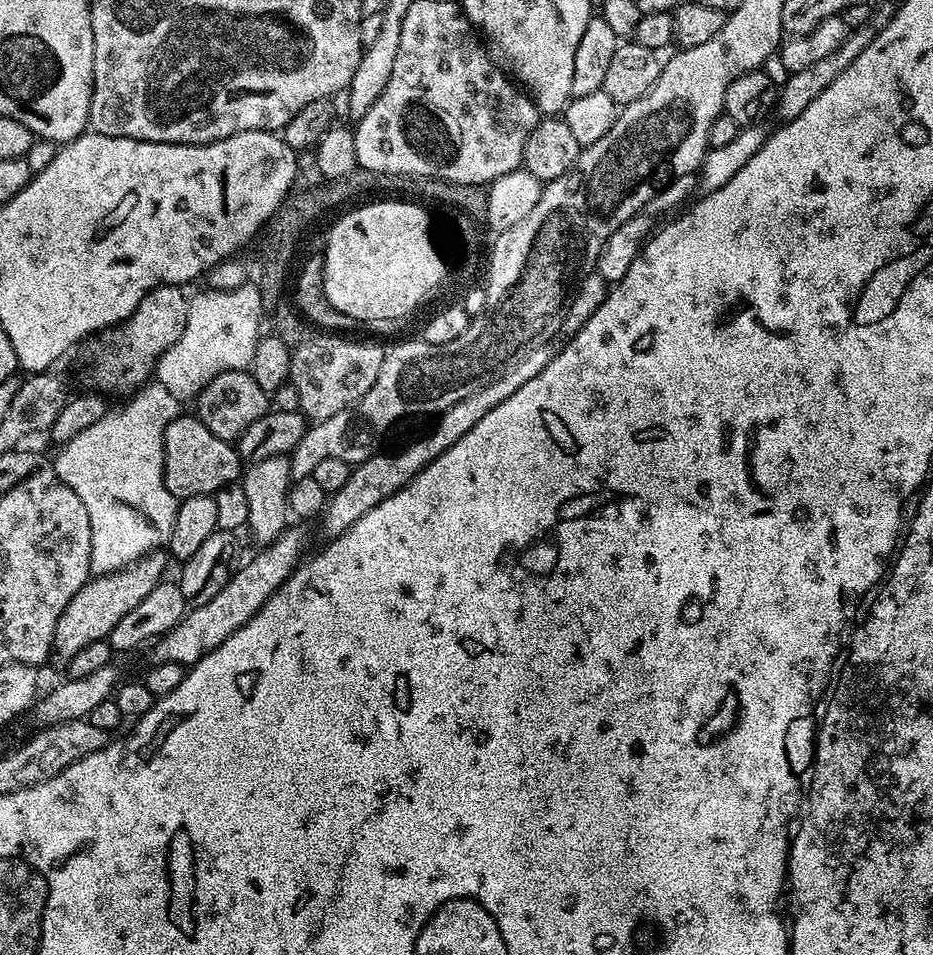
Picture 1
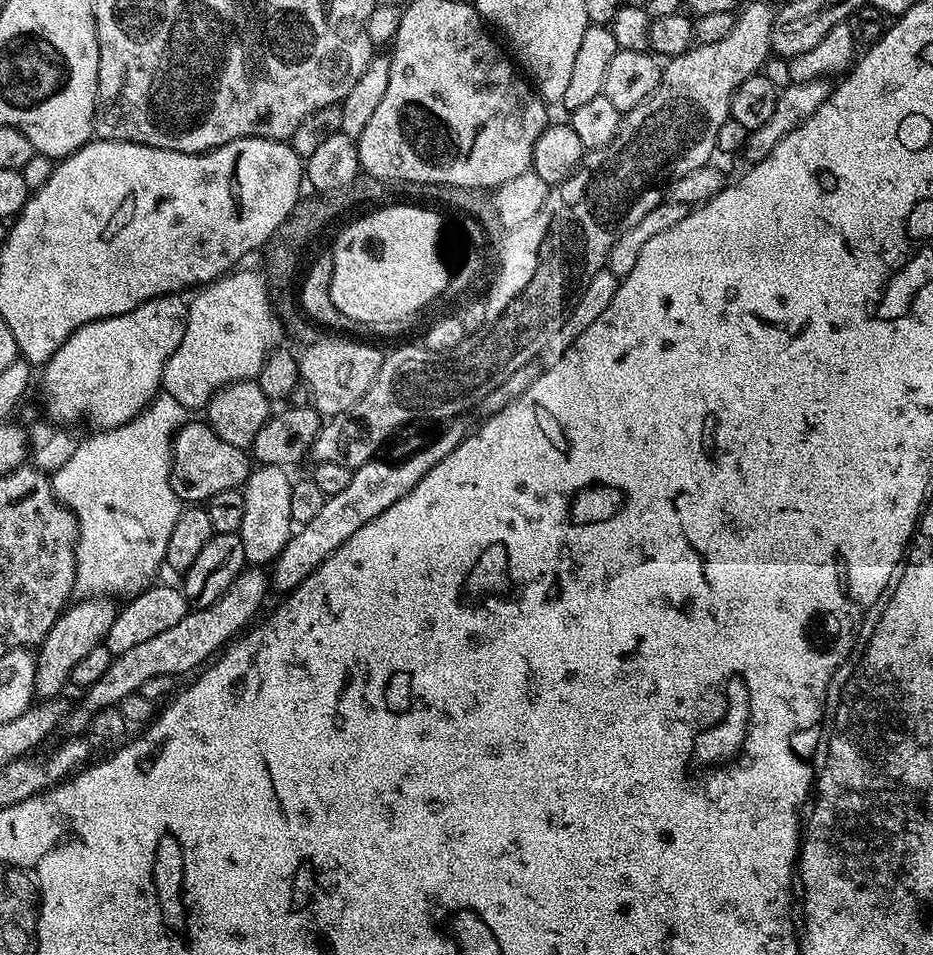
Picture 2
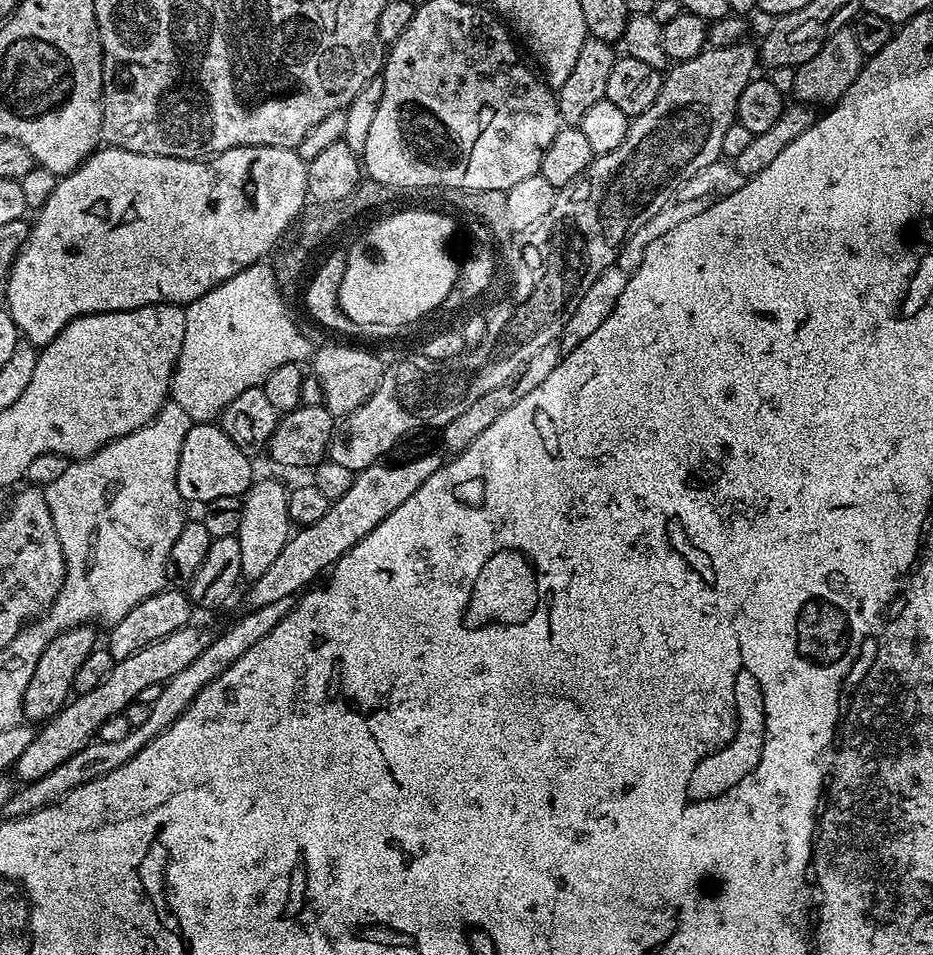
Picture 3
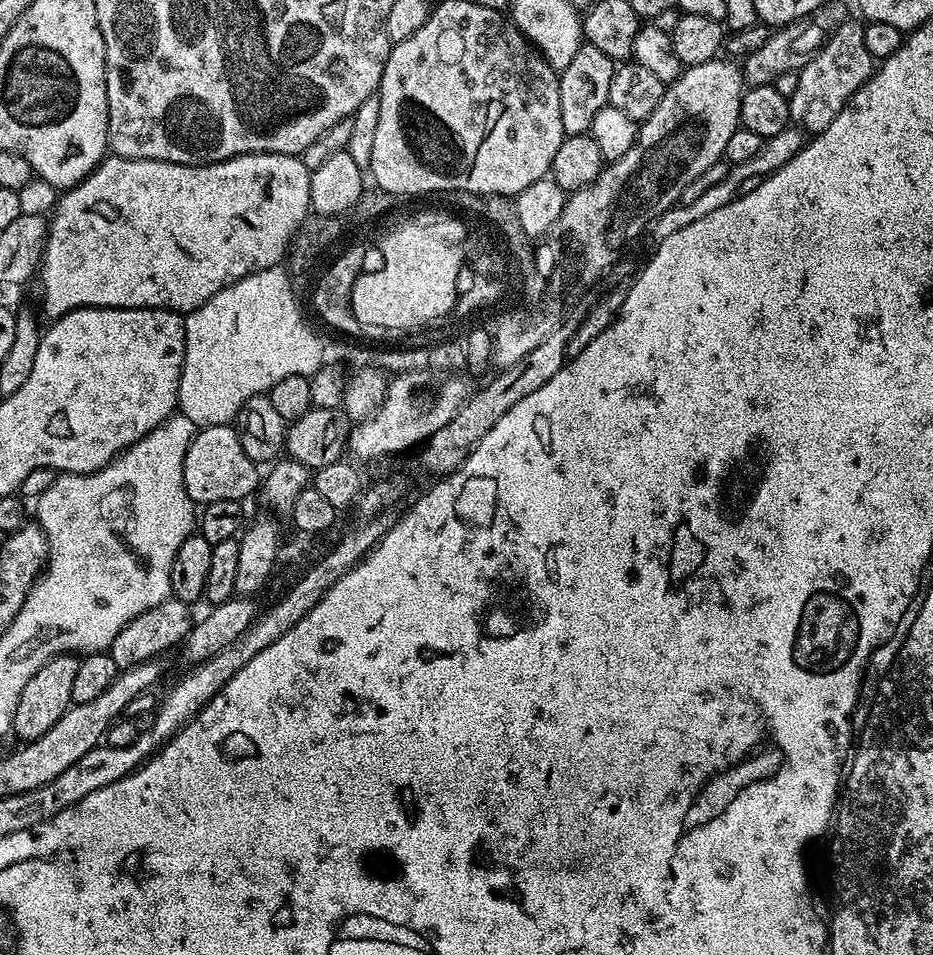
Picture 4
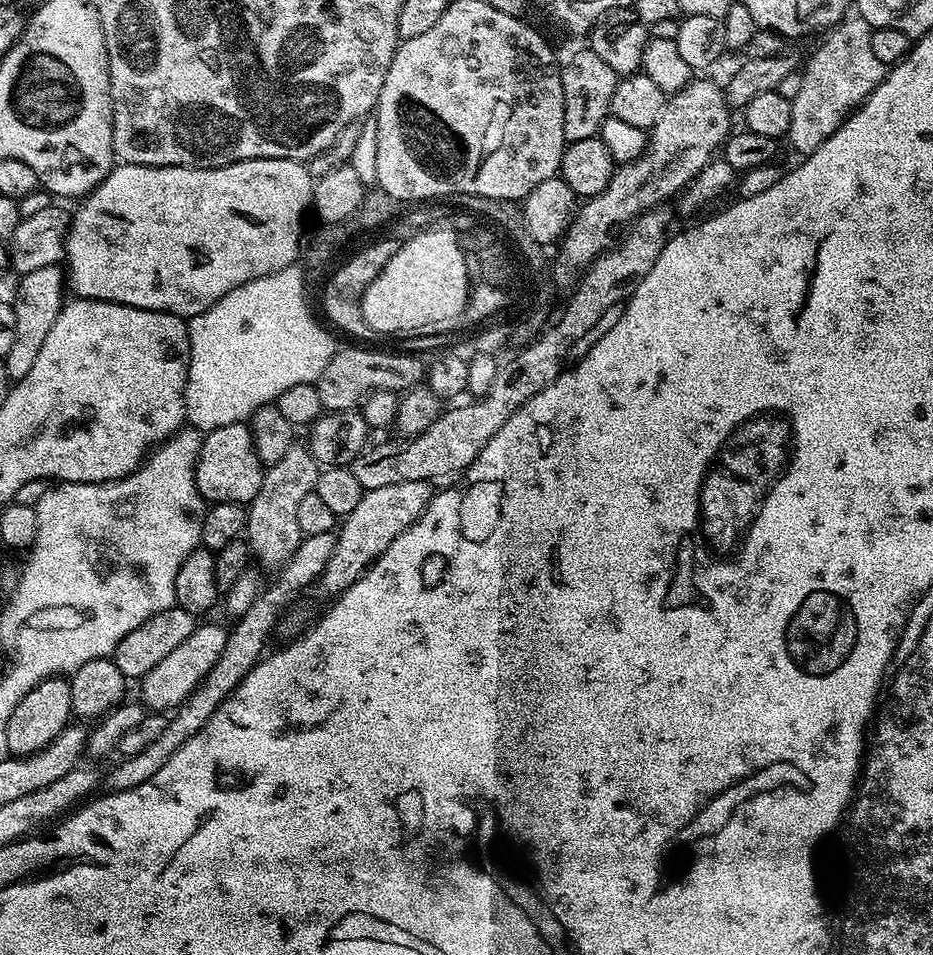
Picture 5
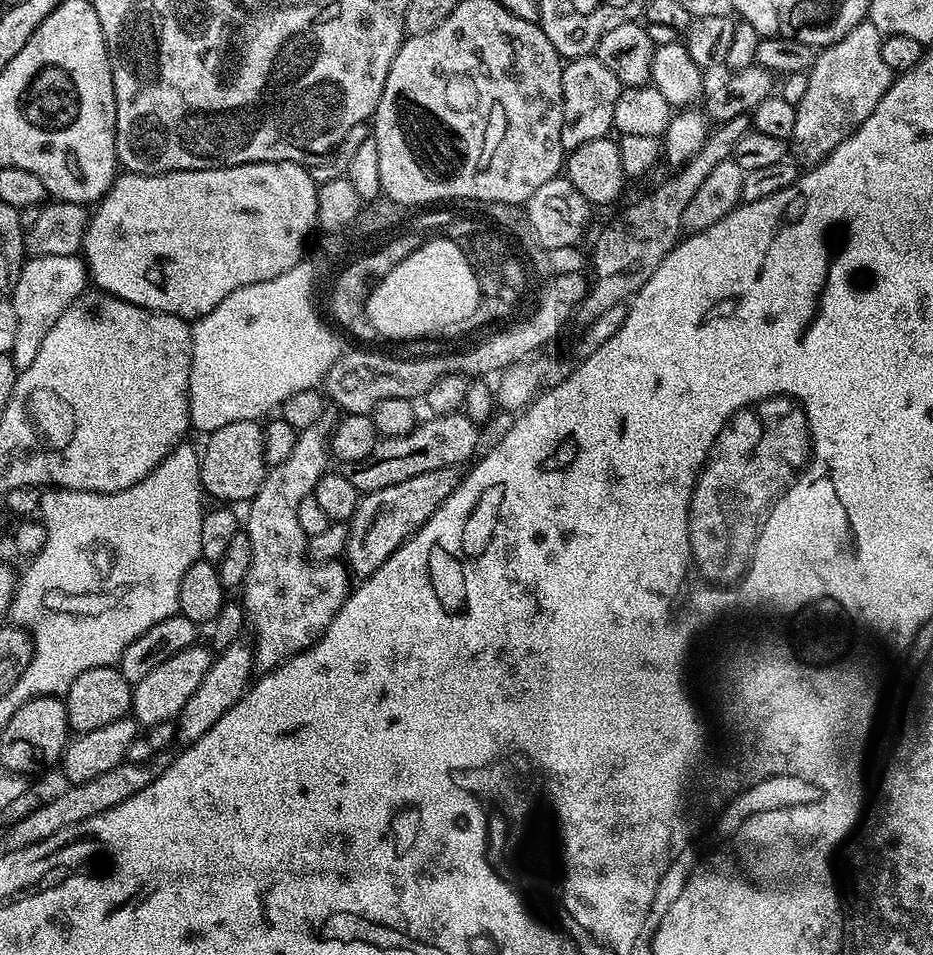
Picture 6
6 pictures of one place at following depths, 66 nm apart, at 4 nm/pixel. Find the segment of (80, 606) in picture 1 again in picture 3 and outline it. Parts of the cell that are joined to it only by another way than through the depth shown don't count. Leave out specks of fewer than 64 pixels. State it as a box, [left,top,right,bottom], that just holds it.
[20,626,97,722]

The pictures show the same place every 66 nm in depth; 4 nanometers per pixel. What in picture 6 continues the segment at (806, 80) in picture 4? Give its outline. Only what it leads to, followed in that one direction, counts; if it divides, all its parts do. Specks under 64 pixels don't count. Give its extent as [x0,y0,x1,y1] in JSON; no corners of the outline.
[790,19,894,166]

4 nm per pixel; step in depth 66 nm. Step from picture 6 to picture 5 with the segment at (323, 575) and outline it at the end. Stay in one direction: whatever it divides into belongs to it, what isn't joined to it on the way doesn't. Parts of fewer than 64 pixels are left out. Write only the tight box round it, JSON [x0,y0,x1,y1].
[246,443,321,569]

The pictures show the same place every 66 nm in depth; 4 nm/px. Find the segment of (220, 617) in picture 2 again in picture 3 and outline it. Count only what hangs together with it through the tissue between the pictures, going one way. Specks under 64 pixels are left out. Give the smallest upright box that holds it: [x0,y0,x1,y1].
[14,626,210,783]

